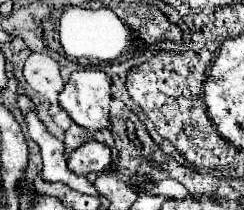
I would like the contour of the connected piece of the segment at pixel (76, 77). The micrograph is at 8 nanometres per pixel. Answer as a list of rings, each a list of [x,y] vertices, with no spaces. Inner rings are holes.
[[[76,70],[58,96],[58,104],[86,130],[108,128],[112,80],[100,70]]]

